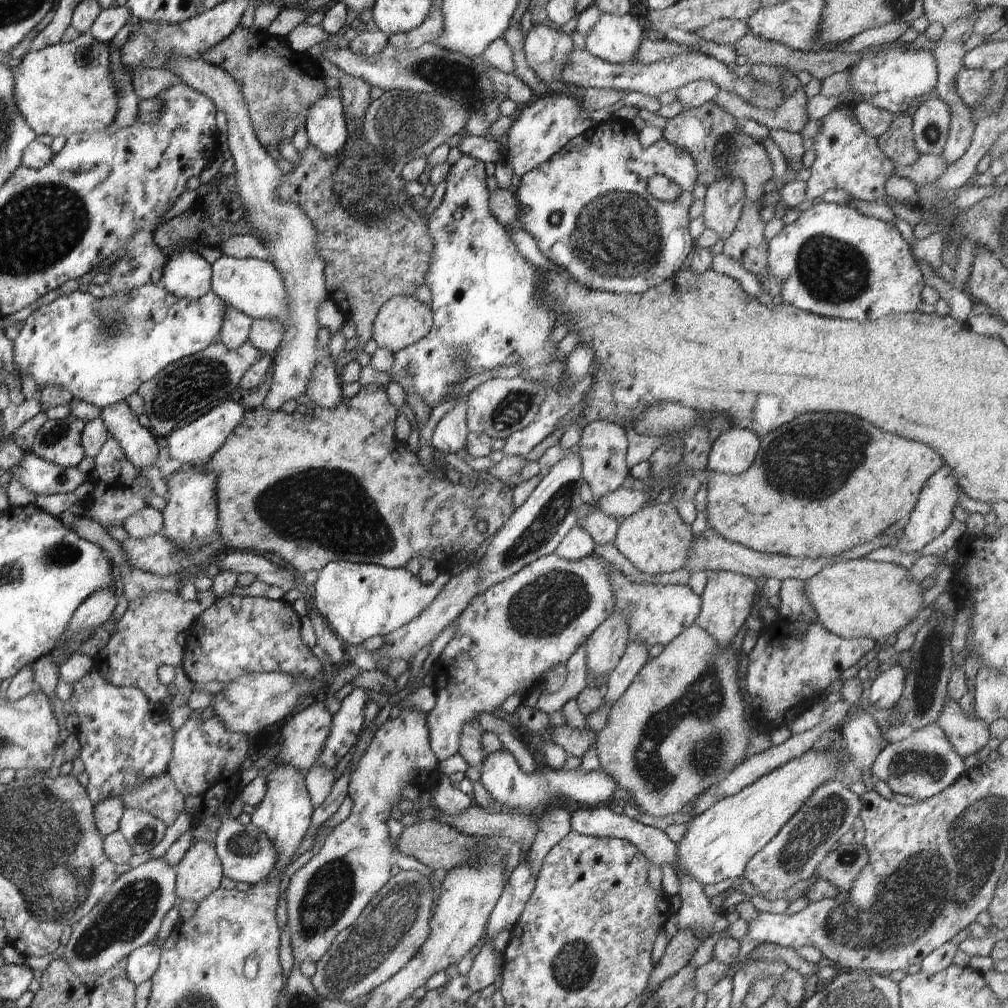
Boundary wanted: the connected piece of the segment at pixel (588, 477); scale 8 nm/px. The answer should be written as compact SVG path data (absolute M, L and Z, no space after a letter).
M608 421L591 422L583 428L578 447L583 479L590 485L596 502L601 496L622 486L624 479L630 474L626 460L628 439L624 427Z

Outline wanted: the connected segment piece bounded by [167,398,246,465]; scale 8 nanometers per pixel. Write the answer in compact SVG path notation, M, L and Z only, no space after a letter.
M231 398L223 400L216 408L193 420L188 425L172 431L167 436L169 458L181 463L200 465L205 463L223 444L230 433L242 422L245 408Z

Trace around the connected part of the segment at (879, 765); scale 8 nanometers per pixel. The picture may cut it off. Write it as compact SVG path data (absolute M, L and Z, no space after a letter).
M932 723L915 730L897 743L888 743L874 759L871 777L873 782L878 779L888 782L894 794L924 800L937 795L956 782L970 765L969 761L964 760L954 750L944 731L936 723Z

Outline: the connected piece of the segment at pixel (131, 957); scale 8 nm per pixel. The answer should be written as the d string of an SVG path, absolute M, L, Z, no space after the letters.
M148 943L133 950L128 956L126 974L137 987L151 979L160 964L161 947Z

